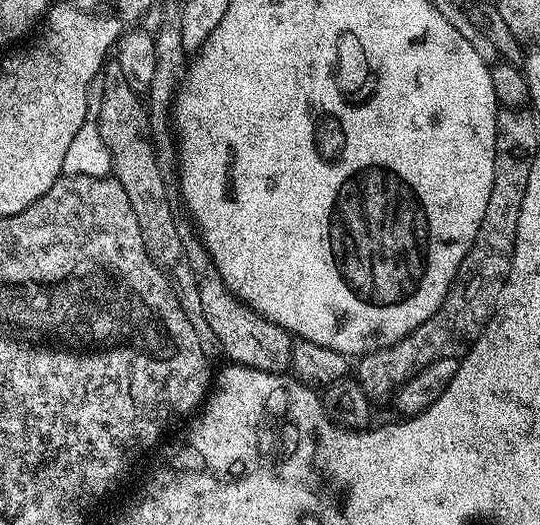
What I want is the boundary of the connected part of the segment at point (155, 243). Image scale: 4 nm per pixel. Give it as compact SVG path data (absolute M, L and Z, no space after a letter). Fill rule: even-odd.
M105 62L102 68L102 83L103 79L104 88L100 91L100 112L97 115L95 112L94 127L95 130L102 133L102 141L106 141L106 149L110 149L112 175L120 182L122 189L126 189L126 197L130 197L130 206L134 208L134 217L138 217L138 229L142 229L142 241L146 245L146 253L150 253L153 261L166 272L172 290L176 293L178 305L182 309L182 313L186 313L186 321L190 321L190 325L194 325L194 333L198 333L198 341L202 341L206 345L215 344L214 329L210 329L210 325L206 321L206 313L202 313L202 300L198 294L196 278L186 261L182 240L178 238L178 225L176 224L178 215L177 212L172 212L172 203L168 200L168 187L164 184L166 175L160 169L160 162L156 159L156 149L149 138L148 113L145 104L138 93L130 89L130 85L126 85L126 77L122 73L122 69L118 69L116 62Z

